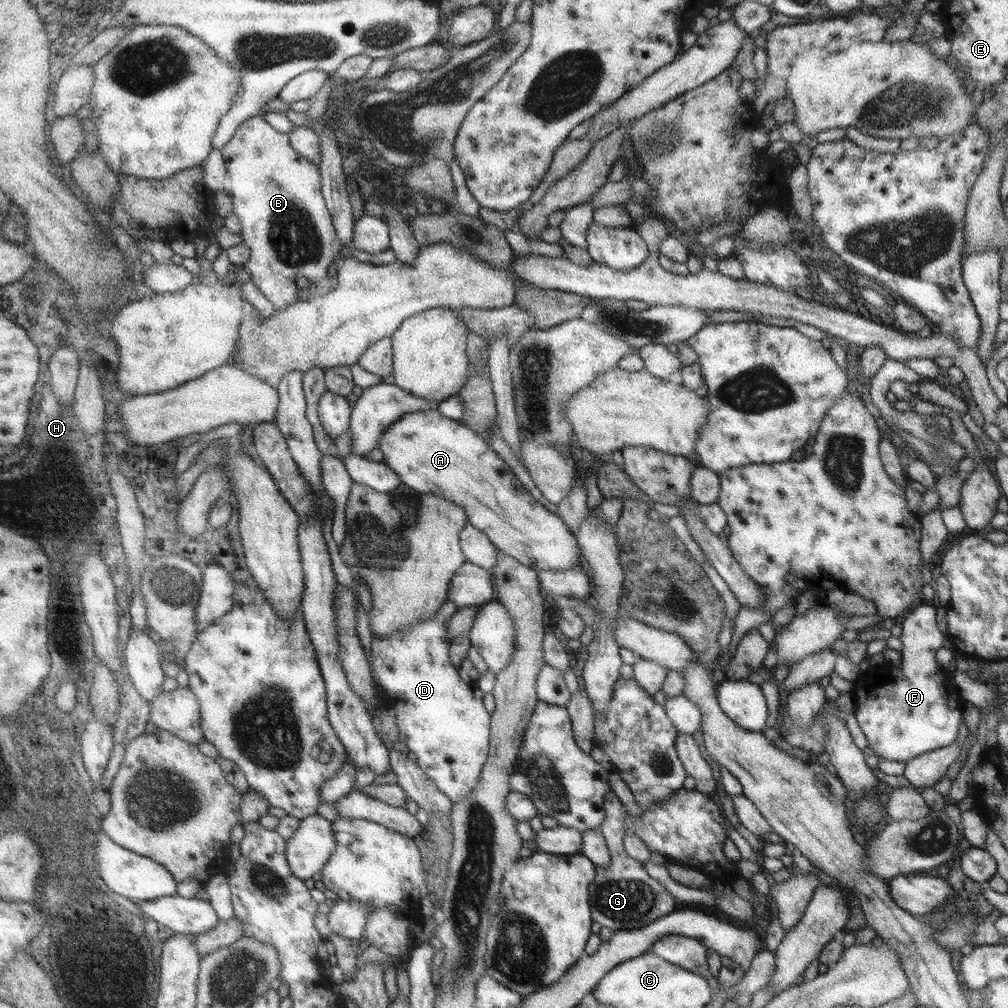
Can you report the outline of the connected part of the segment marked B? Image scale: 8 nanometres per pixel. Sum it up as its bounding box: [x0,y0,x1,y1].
[220,113,342,312]

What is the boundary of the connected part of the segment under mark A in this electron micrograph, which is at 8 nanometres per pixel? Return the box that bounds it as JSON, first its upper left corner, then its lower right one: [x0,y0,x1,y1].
[378,411,580,571]

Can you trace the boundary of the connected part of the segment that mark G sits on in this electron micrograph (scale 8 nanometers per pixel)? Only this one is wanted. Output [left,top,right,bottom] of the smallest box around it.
[589,790,675,931]

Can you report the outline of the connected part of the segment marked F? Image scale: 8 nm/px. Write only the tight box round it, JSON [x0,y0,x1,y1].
[849,601,962,762]

